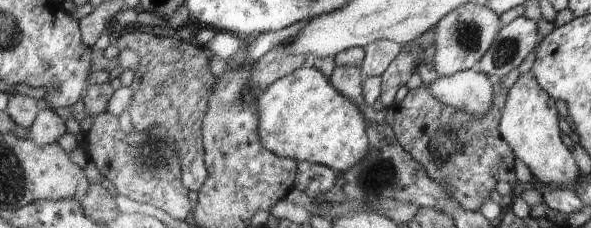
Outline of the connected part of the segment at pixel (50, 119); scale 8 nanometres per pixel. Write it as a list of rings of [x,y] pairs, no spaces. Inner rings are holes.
[[[42,108],[28,130],[28,138],[39,146],[54,145],[67,132],[66,122],[53,109]]]

